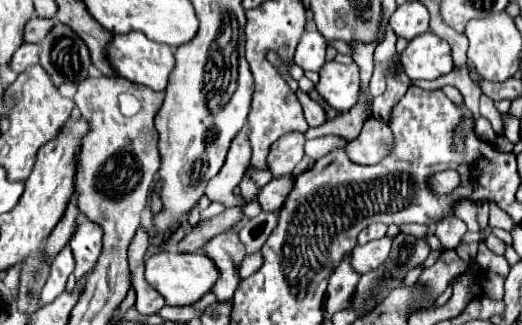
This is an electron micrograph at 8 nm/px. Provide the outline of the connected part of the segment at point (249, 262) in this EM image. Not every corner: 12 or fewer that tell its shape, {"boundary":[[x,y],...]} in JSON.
{"boundary":[[256,251],[244,257],[242,279],[262,267],[262,253]]}

